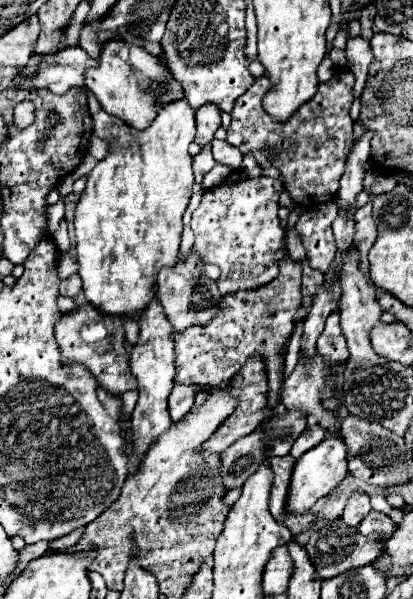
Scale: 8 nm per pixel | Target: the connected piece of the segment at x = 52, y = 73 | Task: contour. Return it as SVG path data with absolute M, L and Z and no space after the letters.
M79 46L65 48L55 56L45 56L41 64L41 72L25 80L25 90L47 88L57 94L65 94L69 88L83 88L85 86L85 68L93 68L97 60L89 58Z

